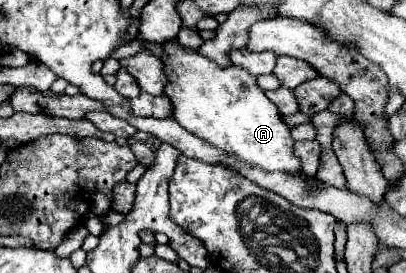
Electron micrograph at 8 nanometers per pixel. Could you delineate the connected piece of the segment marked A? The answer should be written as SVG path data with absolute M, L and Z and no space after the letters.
M178 41L164 43L162 47L166 55L164 95L174 105L174 119L186 131L264 171L300 171L300 161L292 153L294 139L290 129L282 121L276 105L258 87L254 75L236 65L220 69L212 59L204 59L204 55L182 47Z

